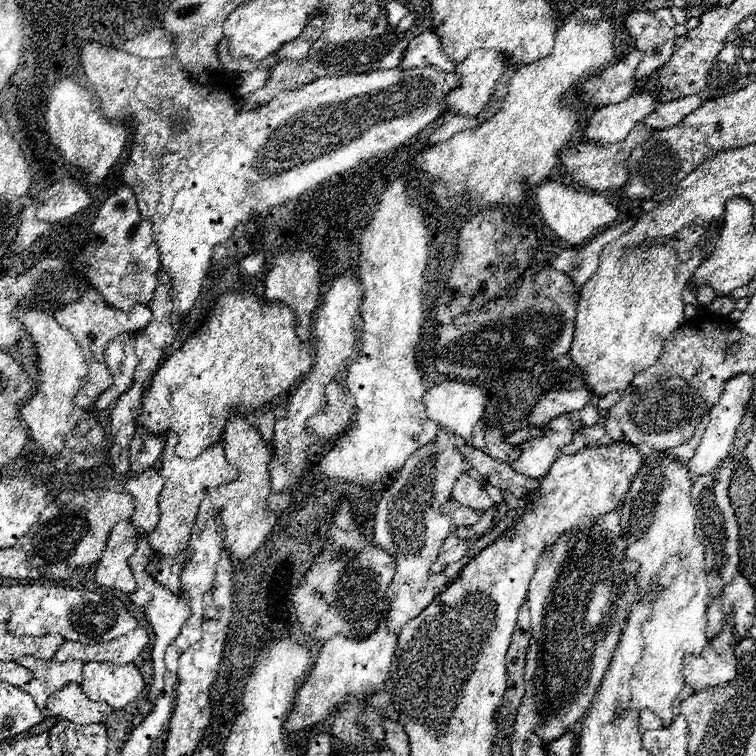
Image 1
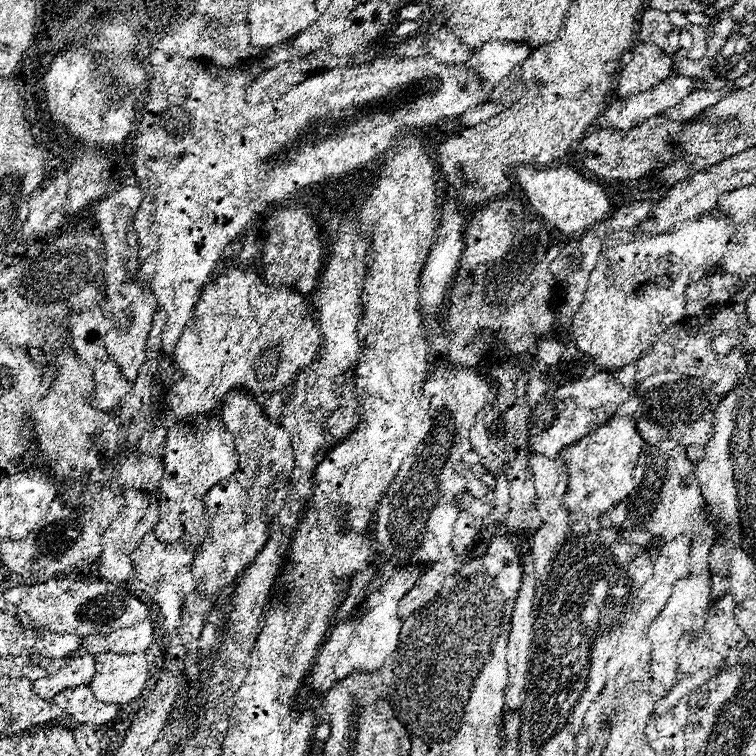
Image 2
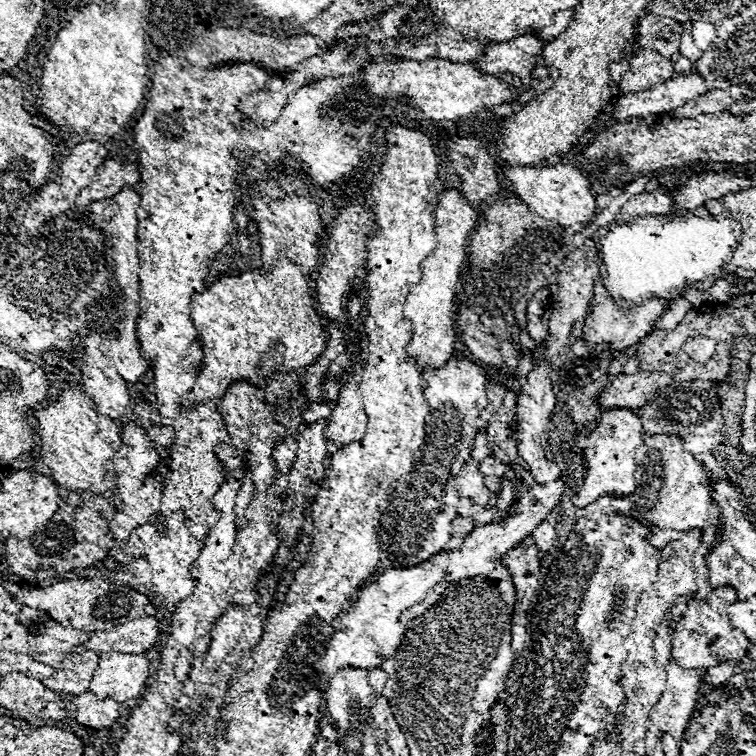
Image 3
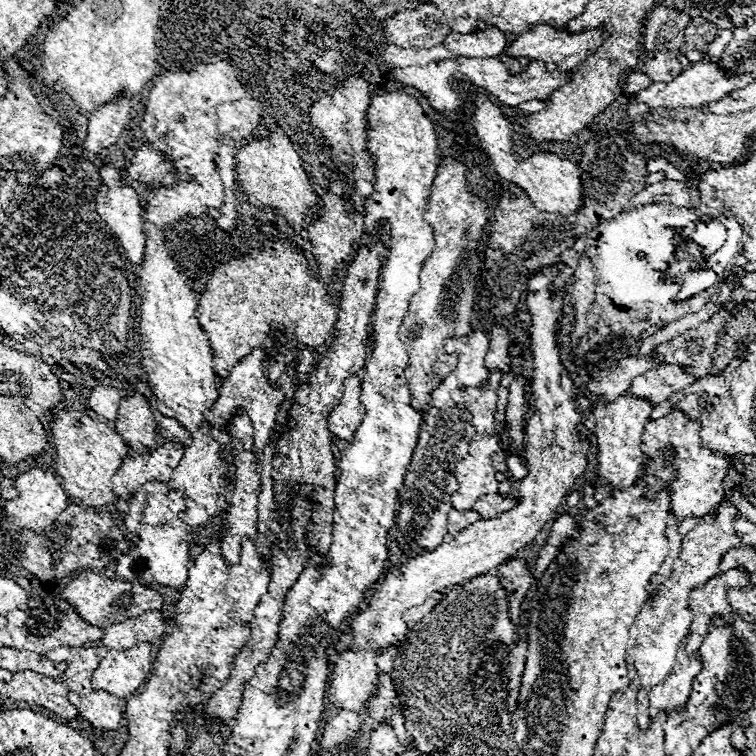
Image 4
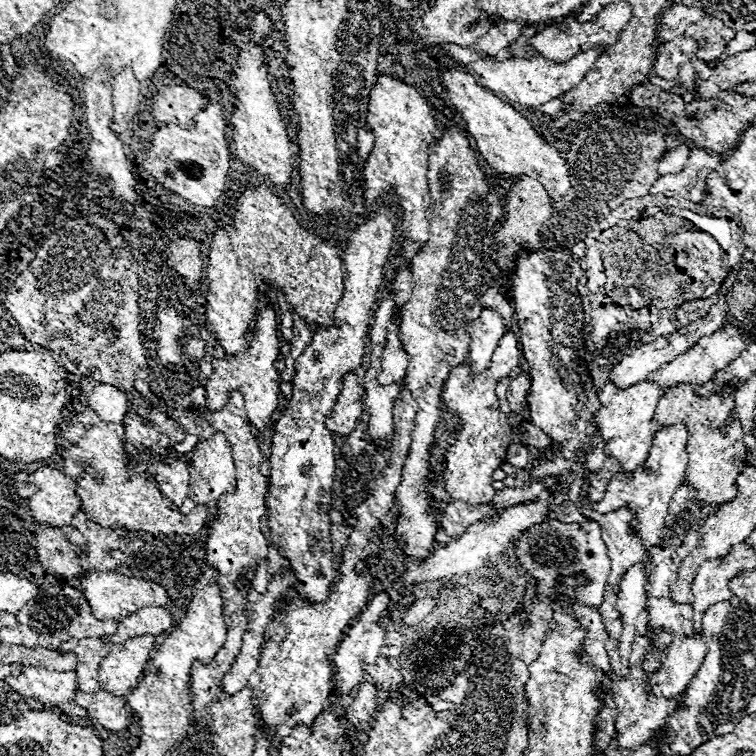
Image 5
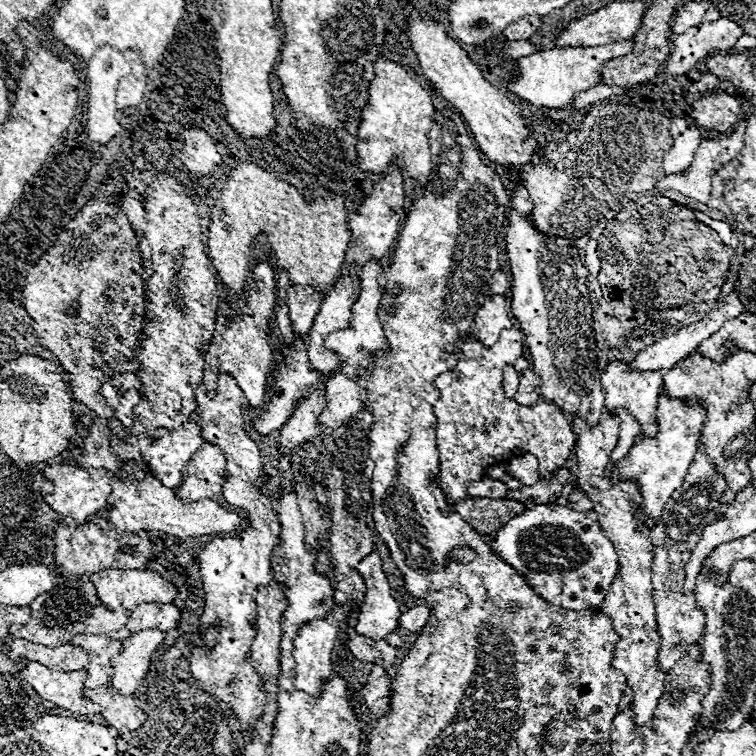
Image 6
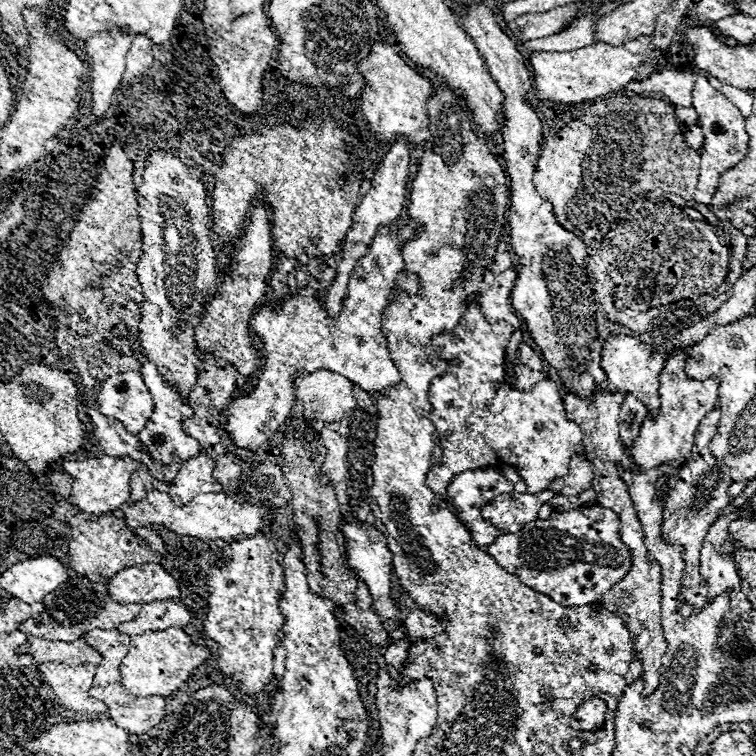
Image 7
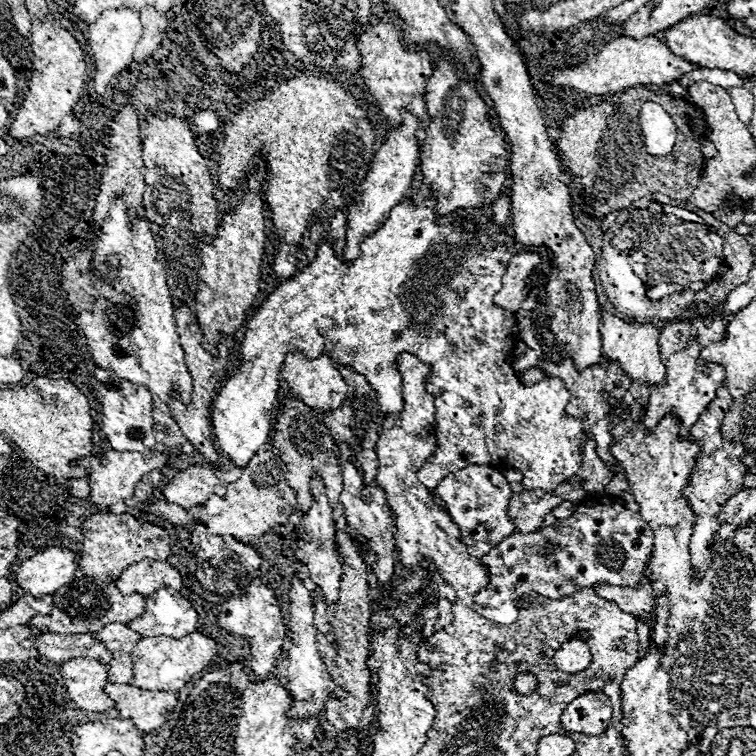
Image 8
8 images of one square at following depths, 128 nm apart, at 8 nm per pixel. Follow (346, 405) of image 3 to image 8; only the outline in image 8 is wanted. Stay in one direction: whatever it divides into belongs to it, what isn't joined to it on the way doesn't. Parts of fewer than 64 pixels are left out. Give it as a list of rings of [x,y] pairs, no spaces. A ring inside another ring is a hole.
[[[290,352],[284,358],[284,366],[282,366],[282,378],[288,382],[292,394],[296,398],[300,398],[306,406],[328,412],[334,408],[340,408],[346,396],[346,382],[340,376],[340,372],[336,370],[332,358],[328,354],[320,354],[318,358],[310,360],[306,358],[304,352]]]

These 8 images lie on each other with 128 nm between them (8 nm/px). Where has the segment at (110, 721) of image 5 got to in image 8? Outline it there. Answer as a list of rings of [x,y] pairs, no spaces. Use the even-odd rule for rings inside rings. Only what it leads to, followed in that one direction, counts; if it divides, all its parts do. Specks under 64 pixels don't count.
[[[108,682],[104,692],[116,702],[120,718],[136,724],[138,730],[150,734],[168,722],[172,716],[178,696],[176,692],[162,690],[142,690],[138,686],[116,686]]]

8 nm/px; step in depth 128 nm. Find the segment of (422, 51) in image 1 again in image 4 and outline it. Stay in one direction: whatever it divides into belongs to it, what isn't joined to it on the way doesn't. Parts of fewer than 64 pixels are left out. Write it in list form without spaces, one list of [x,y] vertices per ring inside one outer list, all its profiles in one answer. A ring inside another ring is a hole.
[[[488,26],[482,32],[474,34],[460,34],[452,32],[442,42],[450,52],[464,58],[494,58],[498,56],[508,42],[508,34],[502,30],[496,30],[496,26]]]

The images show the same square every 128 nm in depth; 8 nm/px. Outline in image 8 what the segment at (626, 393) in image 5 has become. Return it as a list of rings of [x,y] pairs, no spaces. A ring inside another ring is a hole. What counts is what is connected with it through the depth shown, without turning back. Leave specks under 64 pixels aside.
[[[606,308],[602,310],[602,356],[612,362],[618,362],[632,380],[642,380],[648,384],[664,382],[666,368],[658,350],[658,334],[660,328],[654,324],[624,322],[618,316],[610,314]]]

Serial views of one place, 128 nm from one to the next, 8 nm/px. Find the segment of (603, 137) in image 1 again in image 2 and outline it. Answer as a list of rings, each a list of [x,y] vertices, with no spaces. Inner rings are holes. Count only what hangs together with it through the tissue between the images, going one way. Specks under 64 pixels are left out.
[[[668,78],[652,90],[644,90],[632,98],[616,98],[610,108],[600,118],[600,128],[610,130],[630,130],[642,124],[646,118],[656,112],[664,112],[666,108],[678,104],[684,96],[694,90],[694,82],[690,78]]]

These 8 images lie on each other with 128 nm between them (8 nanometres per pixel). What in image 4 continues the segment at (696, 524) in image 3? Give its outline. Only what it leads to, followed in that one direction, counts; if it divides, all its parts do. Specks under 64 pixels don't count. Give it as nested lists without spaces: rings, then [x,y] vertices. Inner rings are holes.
[[[672,410],[670,414],[650,420],[644,430],[642,438],[642,450],[644,450],[644,468],[640,474],[646,472],[646,482],[652,492],[658,492],[664,488],[664,480],[670,478],[670,470],[664,468],[664,448],[672,446],[676,448],[676,468],[680,470],[678,482],[672,484],[672,494],[670,494],[670,510],[672,514],[682,522],[688,516],[706,516],[718,510],[718,506],[724,502],[726,492],[722,488],[722,482],[730,470],[730,460],[726,454],[714,452],[710,448],[704,448],[700,444],[700,422],[690,420],[680,410]]]

